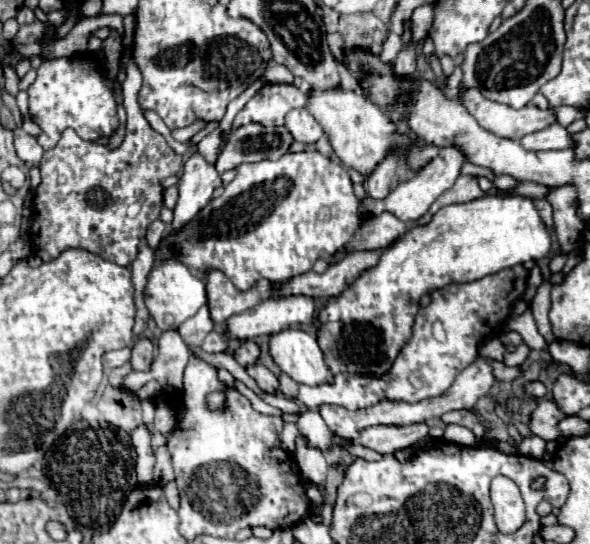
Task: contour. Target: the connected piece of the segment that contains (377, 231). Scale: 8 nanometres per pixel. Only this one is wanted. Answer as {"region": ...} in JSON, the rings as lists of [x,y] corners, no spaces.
{"region":[[[382,212],[380,216],[368,216],[364,224],[358,228],[354,240],[346,244],[350,252],[360,250],[360,248],[384,248],[384,244],[394,242],[400,234],[408,230],[408,224],[398,220],[390,212]]]}

